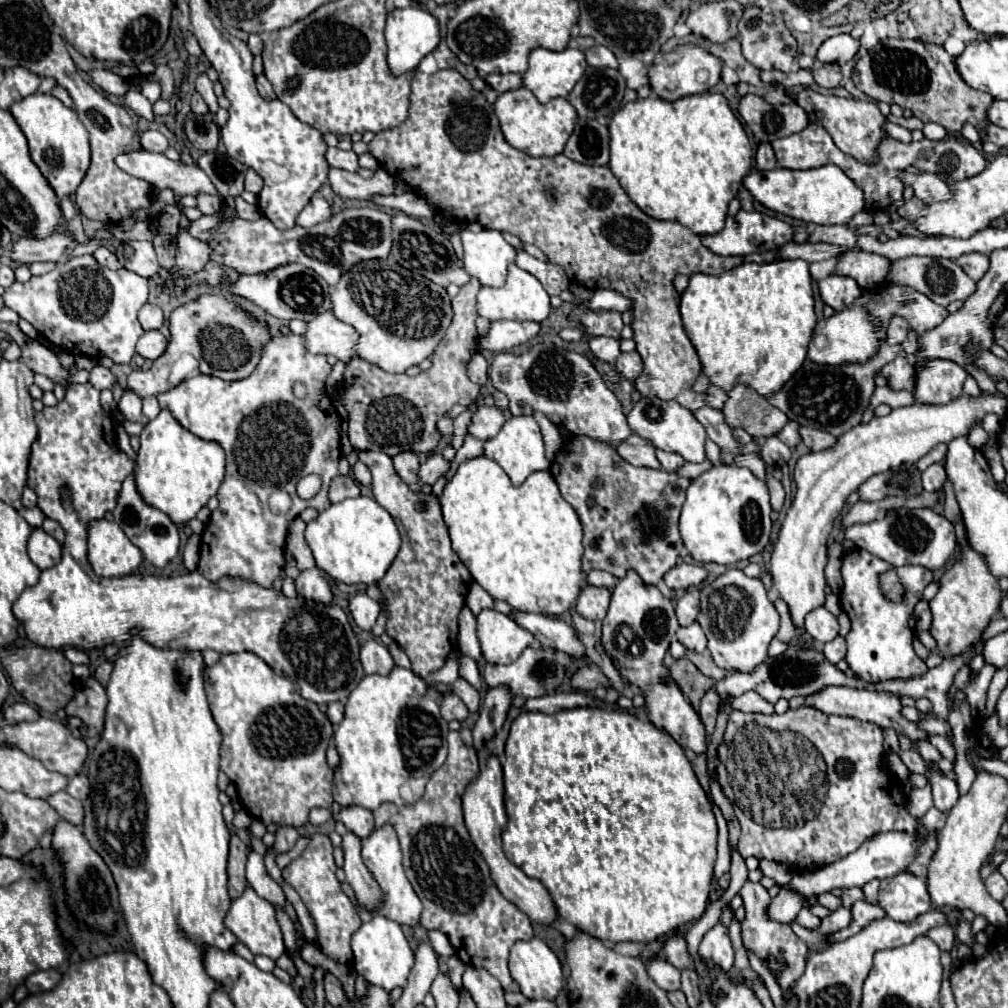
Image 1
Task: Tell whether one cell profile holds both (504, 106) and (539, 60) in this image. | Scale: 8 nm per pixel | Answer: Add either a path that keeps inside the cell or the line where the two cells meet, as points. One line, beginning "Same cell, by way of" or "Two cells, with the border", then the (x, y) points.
Two cells, with the border (524, 86), (542, 104), (547, 104), (554, 98), (567, 98)

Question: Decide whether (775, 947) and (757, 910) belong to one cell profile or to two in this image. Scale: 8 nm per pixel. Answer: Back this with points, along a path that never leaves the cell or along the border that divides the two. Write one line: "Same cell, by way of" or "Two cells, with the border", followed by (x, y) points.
Same cell, by way of (771, 943)

